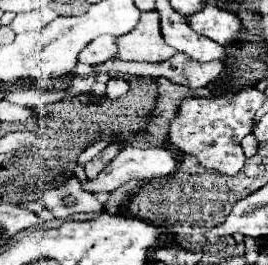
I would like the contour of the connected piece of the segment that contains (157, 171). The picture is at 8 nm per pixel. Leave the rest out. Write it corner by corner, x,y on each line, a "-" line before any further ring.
126,146
120,150
120,154
98,174
96,180
88,180
84,182
82,186
88,190
88,192
112,192
116,188
120,188
122,184
126,184
128,180
152,180
152,178
162,178
162,176
170,176
174,174
178,168
178,160
176,156
166,150
166,148
132,148
132,146

